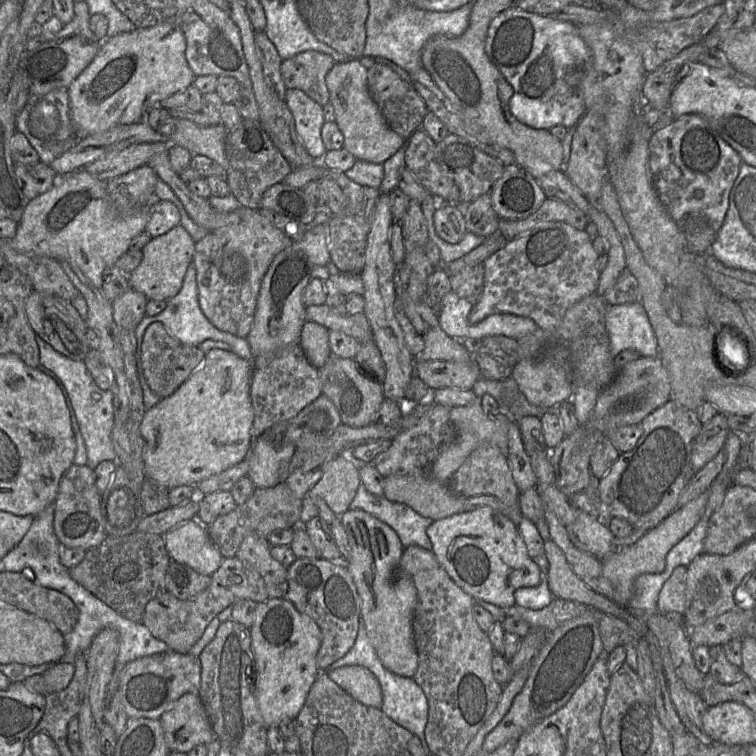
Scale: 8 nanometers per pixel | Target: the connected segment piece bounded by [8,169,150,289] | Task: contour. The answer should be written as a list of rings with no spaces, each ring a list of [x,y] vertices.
[[[85,169],[67,175],[62,184],[53,185],[46,193],[29,200],[14,238],[8,240],[17,251],[35,256],[45,256],[57,261],[74,263],[83,274],[100,289],[104,282],[104,271],[116,265],[118,259],[128,251],[133,238],[145,231],[149,221],[149,206],[122,217],[107,193],[106,183]]]

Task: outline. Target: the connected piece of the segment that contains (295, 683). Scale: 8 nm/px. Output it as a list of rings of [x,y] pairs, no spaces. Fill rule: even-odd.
[[[269,598],[258,603],[250,633],[258,707],[267,727],[278,726],[283,719],[298,716],[320,672],[316,655],[321,645],[321,631],[310,616],[298,611],[289,600]]]

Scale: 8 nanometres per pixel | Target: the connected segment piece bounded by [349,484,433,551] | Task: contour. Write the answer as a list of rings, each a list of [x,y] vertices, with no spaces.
[[[360,484],[349,506],[349,510],[356,509],[364,510],[390,526],[397,533],[404,548],[417,545],[432,550],[426,531],[433,520],[421,516],[409,506],[389,501],[384,495],[374,495]]]

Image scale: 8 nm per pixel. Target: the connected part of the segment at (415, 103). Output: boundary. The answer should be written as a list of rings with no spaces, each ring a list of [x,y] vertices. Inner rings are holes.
[[[376,63],[367,69],[369,92],[377,103],[387,125],[401,138],[407,140],[417,129],[429,112],[424,100],[416,92],[411,82],[404,81],[388,65]]]

